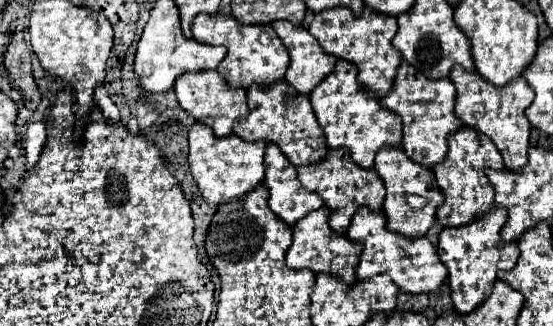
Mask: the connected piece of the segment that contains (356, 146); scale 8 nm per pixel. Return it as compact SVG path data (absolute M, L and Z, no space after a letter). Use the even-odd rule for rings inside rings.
M338 60L336 68L326 80L322 80L310 94L310 104L316 114L318 124L324 130L326 146L330 150L338 146L348 146L350 158L370 170L374 166L374 156L378 150L388 146L398 146L402 142L402 120L398 114L382 108L380 100L356 82L358 68L346 60Z

